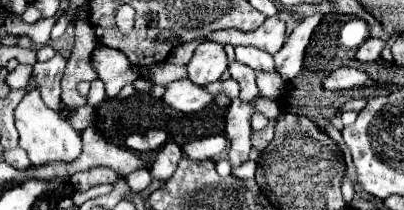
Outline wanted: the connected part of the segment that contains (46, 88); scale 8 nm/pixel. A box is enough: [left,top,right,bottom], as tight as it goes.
[32,51,68,115]

